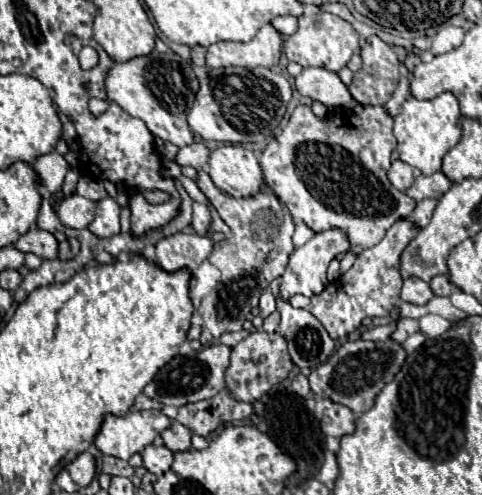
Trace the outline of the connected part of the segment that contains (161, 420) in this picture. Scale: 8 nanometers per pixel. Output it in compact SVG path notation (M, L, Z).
M138 410L138 412L128 412L126 416L106 416L94 444L102 454L110 454L122 460L128 460L132 454L142 452L148 444L154 442L154 438L166 430L172 424L168 416L162 414L162 410Z

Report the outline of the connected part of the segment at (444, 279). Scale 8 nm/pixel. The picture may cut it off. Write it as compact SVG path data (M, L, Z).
M436 276L436 278L432 278L430 288L434 290L436 296L450 296L450 294L454 294L454 292L460 292L460 288L456 288L456 286L450 282L448 276Z

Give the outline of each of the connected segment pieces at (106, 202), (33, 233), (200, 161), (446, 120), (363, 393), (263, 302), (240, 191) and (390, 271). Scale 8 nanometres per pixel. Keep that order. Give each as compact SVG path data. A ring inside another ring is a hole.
M104 198L96 206L96 218L88 230L98 238L110 238L120 234L120 206L114 198Z
M30 228L28 234L20 236L14 246L22 252L32 252L48 260L54 260L58 256L58 240L54 238L54 234L40 228Z
M192 144L192 146L184 146L180 148L176 162L180 166L194 166L194 168L208 168L208 154L210 150L204 144Z
M444 92L432 100L406 98L402 114L394 118L394 136L398 140L400 160L418 168L422 174L434 174L442 166L444 154L460 142L462 136L462 114L454 94Z
M392 338L386 342L346 342L322 366L310 372L310 388L316 396L326 396L332 402L348 406L358 416L372 408L376 394L400 372L406 356L408 352L402 348L402 344L392 342Z
M264 288L262 296L260 296L260 316L266 318L274 310L276 310L276 298L274 298L274 294L272 294L270 288Z
M240 144L218 146L210 154L208 174L222 192L234 198L256 196L264 186L260 162Z
M398 220L386 236L376 244L374 248L364 250L360 256L356 256L354 266L342 274L334 284L327 286L320 296L304 298L304 296L294 296L290 300L292 306L306 308L310 314L314 314L322 326L328 330L332 340L342 340L356 332L366 316L388 316L400 302L400 288L402 288L402 278L400 278L400 254L408 246L408 242L418 234L418 228L412 226L410 220ZM327 289L334 290L334 298L325 298Z

